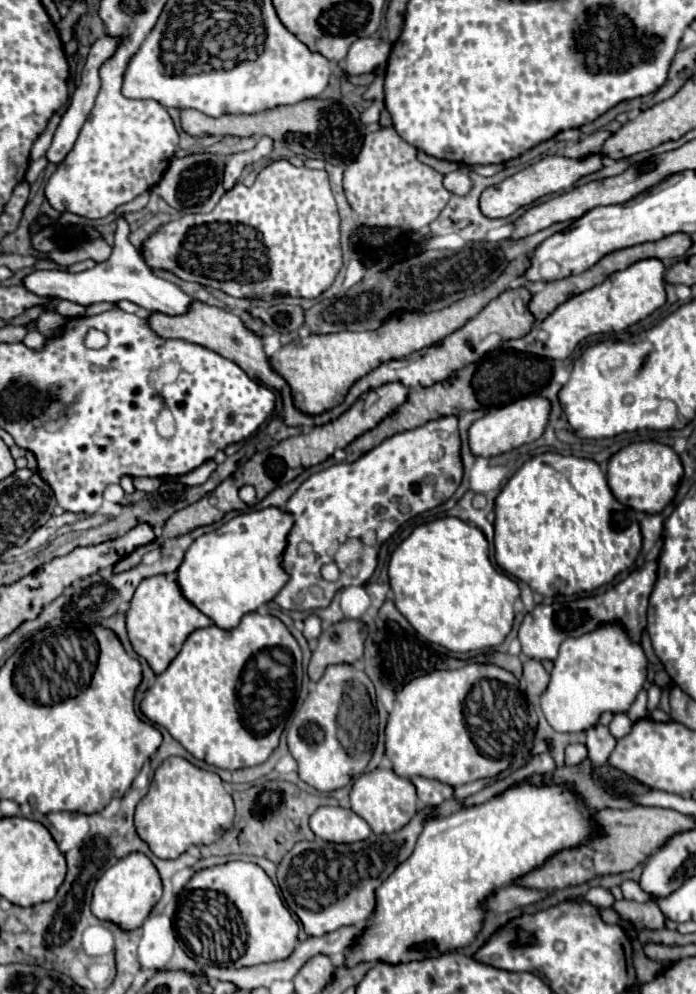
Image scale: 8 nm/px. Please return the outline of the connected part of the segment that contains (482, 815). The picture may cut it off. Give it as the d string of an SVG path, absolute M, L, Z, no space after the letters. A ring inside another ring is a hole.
M550 784L546 788L518 786L508 788L504 794L490 798L484 804L476 804L464 810L456 810L450 816L430 820L412 852L412 856L402 862L378 888L378 908L374 910L368 928L358 938L356 946L348 956L348 964L358 962L406 962L420 960L422 956L438 956L442 952L466 946L472 942L474 934L480 930L484 920L484 910L480 902L500 886L508 886L514 878L538 868L554 852L562 848L576 848L584 844L596 826L590 822L590 812L572 796L570 790Z

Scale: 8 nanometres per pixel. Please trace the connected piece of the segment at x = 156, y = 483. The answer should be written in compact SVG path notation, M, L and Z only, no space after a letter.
M147 477L133 479L135 489L147 494L153 494L156 492L156 490L158 490L158 488L163 484L163 482L164 481L162 479Z

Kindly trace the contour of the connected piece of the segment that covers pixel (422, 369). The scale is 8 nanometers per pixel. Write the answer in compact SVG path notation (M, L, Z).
M506 290L502 292L498 298L494 298L476 318L468 320L460 330L452 332L450 336L444 338L444 342L440 344L434 344L434 346L428 346L424 348L424 352L414 352L410 354L408 358L402 358L402 360L392 360L392 362L384 362L380 364L378 368L374 368L372 372L368 372L366 376L362 376L358 382L354 382L352 386L352 394L348 394L346 402L344 402L344 410L350 408L350 404L354 404L354 400L366 392L366 390L372 390L372 388L378 388L382 384L388 384L388 382L400 382L408 388L416 388L416 386L430 386L430 384L436 384L436 382L442 382L446 380L452 372L464 368L466 364L472 362L472 356L474 356L474 348L488 336L488 334L508 334L506 338L510 338L510 334L514 334L512 330L516 330L518 336L524 336L530 326L532 326L532 314L528 310L520 312L516 310L514 306L516 302L516 290Z

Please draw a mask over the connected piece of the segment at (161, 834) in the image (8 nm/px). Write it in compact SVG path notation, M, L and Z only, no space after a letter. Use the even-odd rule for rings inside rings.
M166 758L154 772L148 794L136 806L136 832L158 858L178 858L192 844L212 844L232 826L234 800L216 772L198 768L186 758Z

